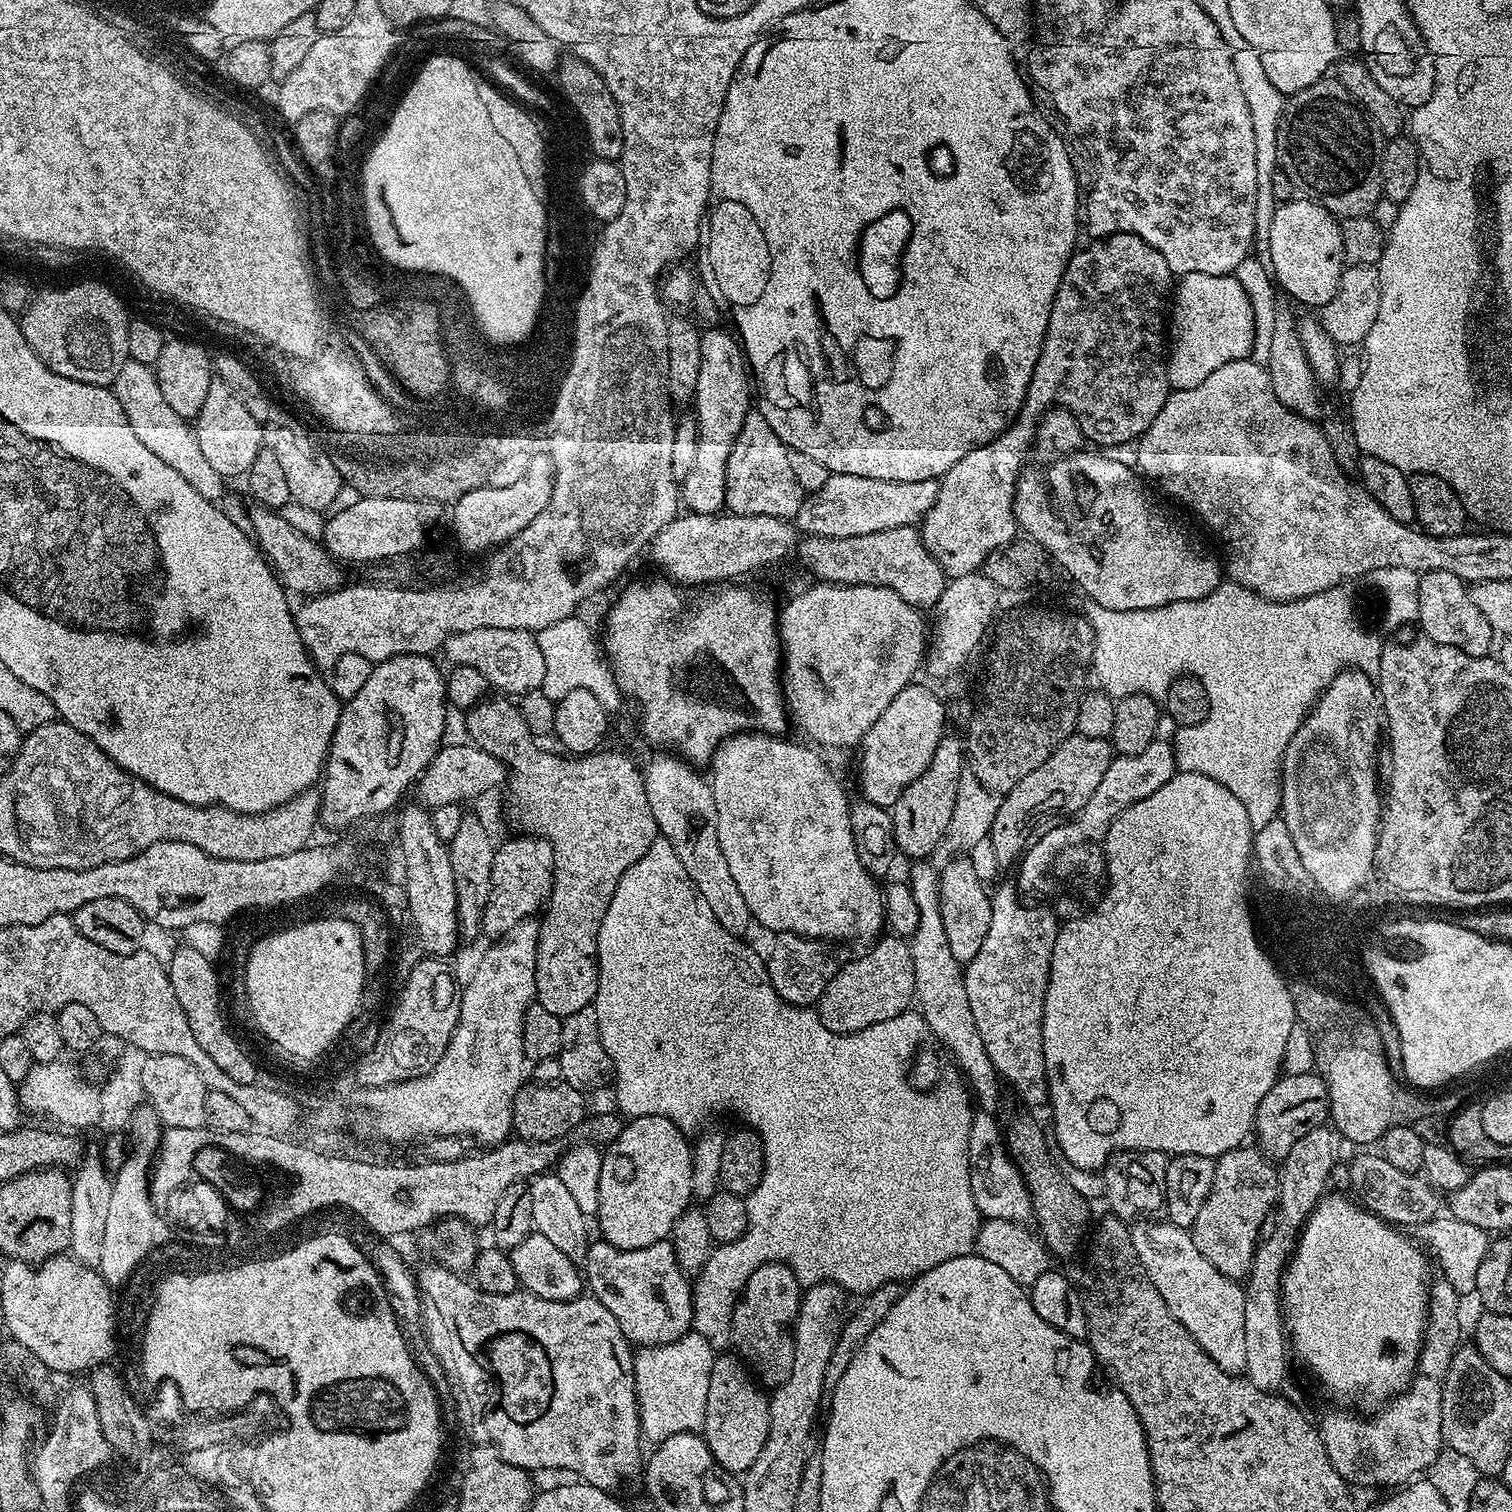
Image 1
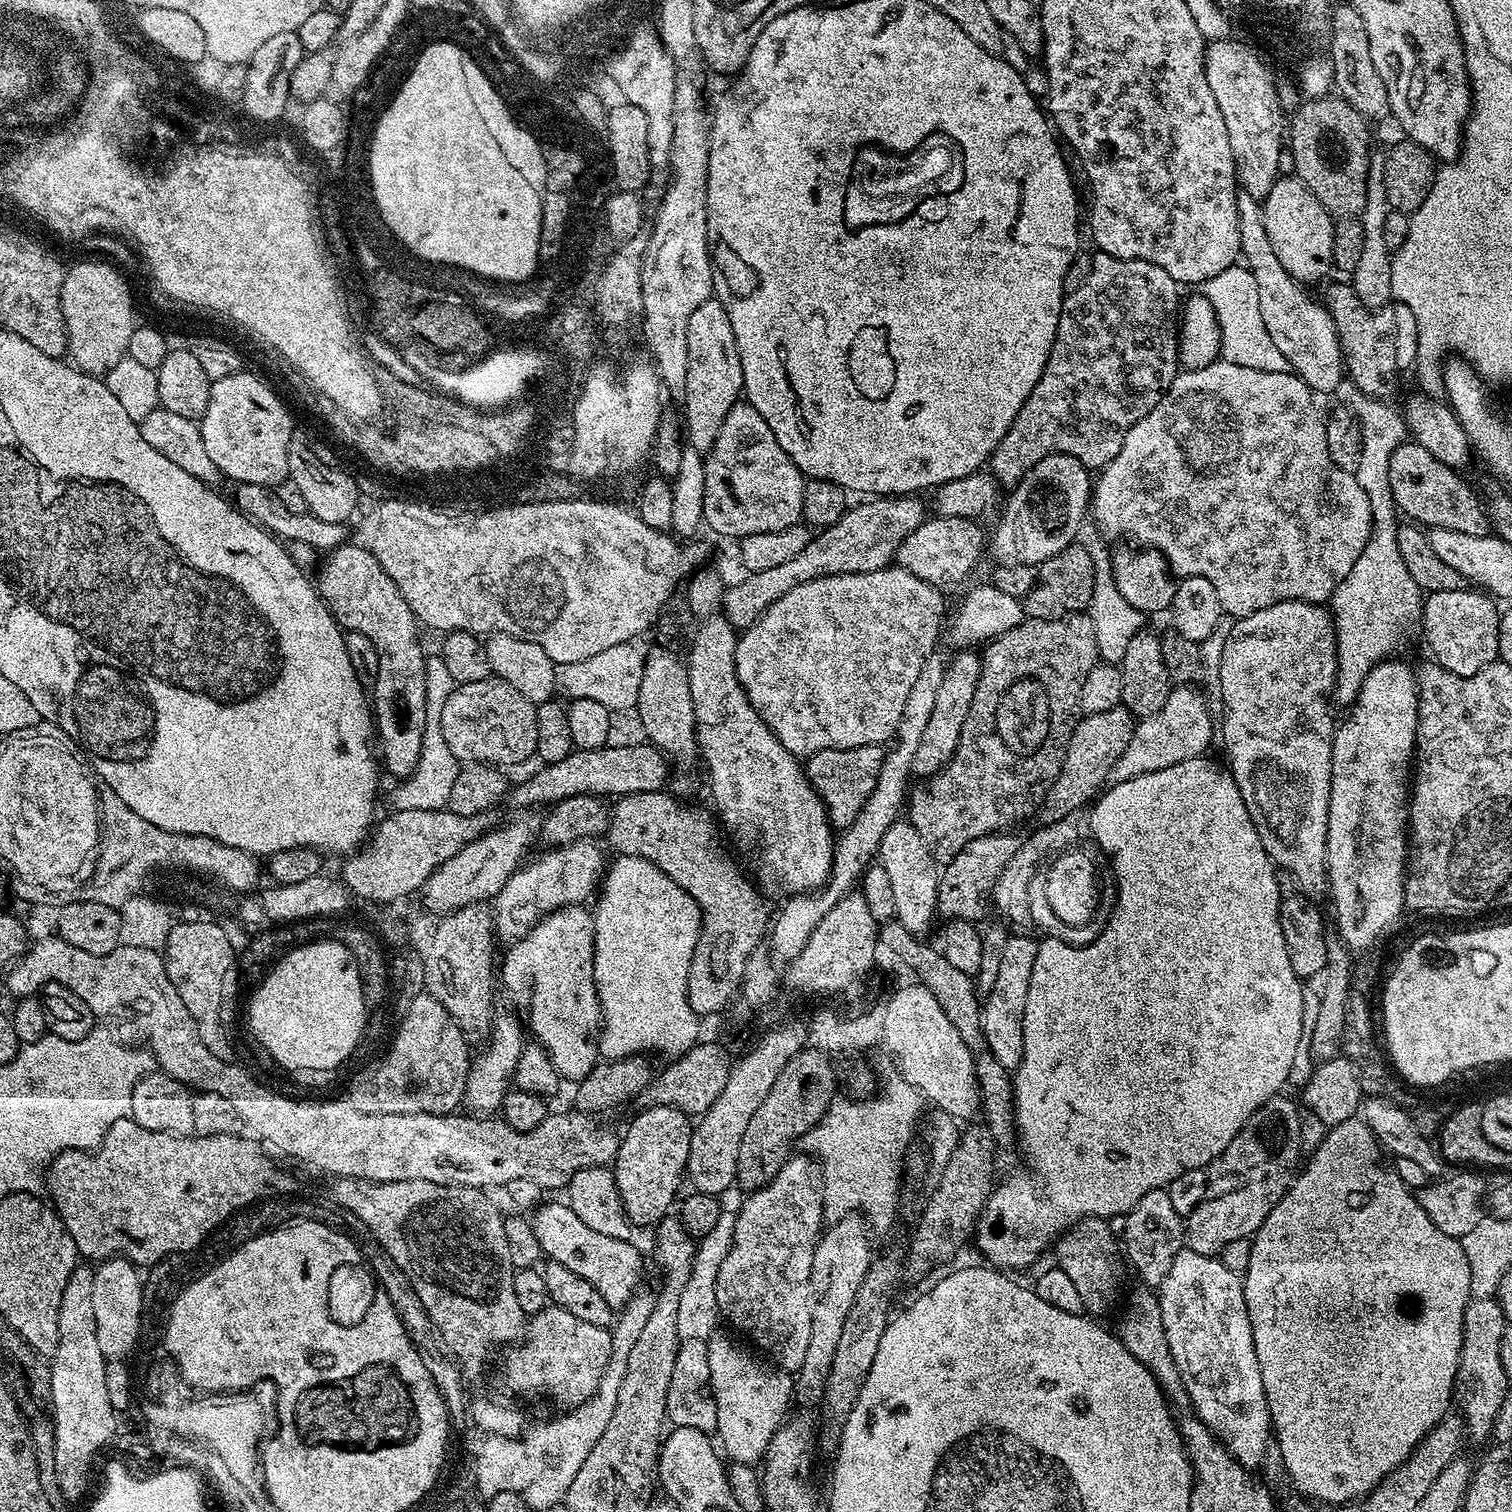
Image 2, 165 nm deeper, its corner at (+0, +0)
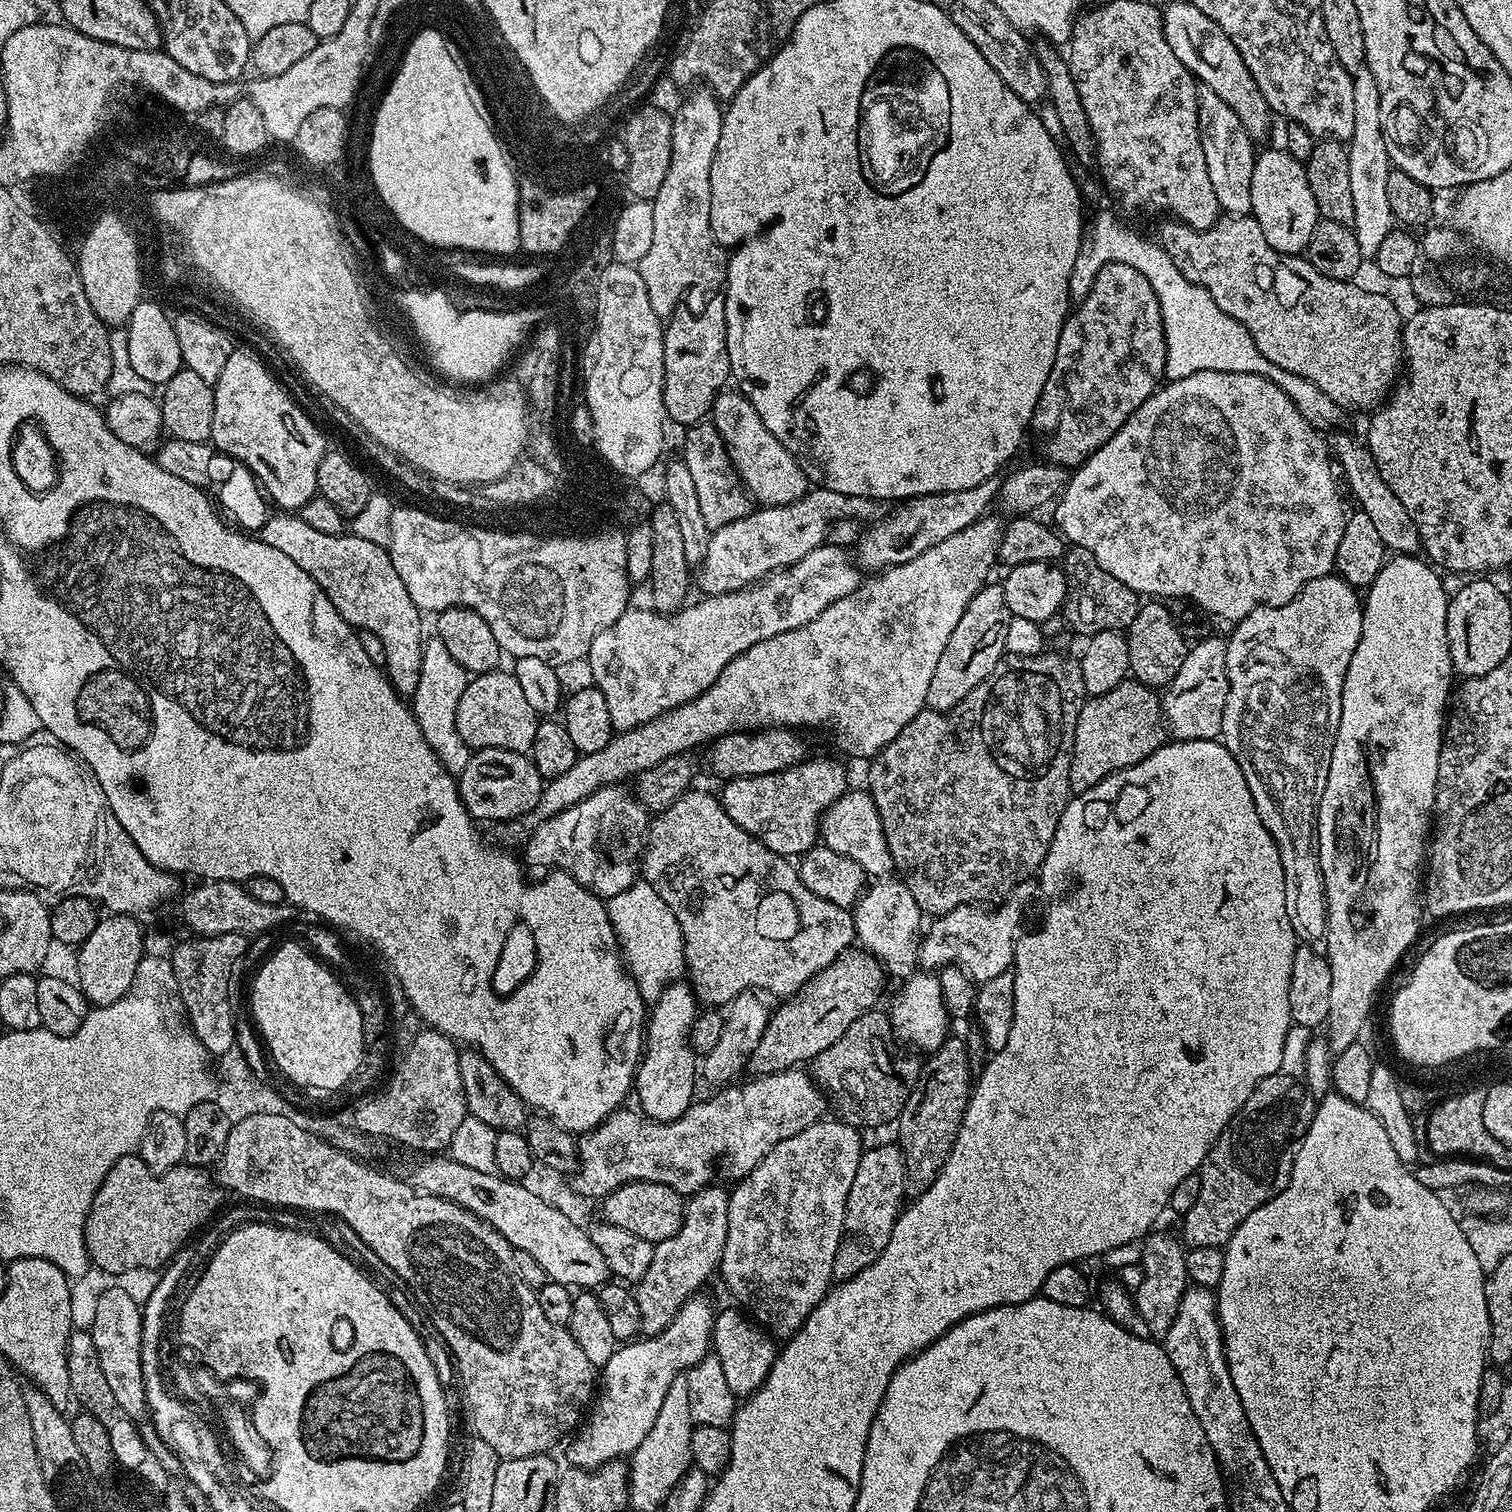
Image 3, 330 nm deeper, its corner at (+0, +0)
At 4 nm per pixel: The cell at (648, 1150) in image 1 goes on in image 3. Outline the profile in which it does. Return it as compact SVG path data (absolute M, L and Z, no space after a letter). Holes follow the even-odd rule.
M680 983L669 984L651 1007L650 1015L646 1020L646 1047L643 1049L642 1059L639 1068L636 1069L634 1081L634 1096L640 1099L639 1111L643 1112L645 1116L649 1116L651 1120L661 1120L663 1124L676 1120L683 1112L686 1112L697 1095L695 1092L696 1084L698 1085L698 1057L692 1051L690 1037L698 1015L698 1001L691 983Z

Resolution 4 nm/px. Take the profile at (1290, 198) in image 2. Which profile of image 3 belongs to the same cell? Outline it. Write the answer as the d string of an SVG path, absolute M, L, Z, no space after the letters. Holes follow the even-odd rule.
M1276 148L1261 151L1254 162L1251 201L1250 214L1258 226L1262 226L1262 234L1266 234L1266 242L1270 242L1274 250L1294 256L1307 249L1321 215L1310 190L1307 167L1301 161L1299 164L1290 153Z

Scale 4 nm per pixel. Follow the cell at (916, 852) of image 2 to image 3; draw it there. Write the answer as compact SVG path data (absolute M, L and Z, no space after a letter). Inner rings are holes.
M849 790L842 798L838 798L838 802L830 805L824 811L824 817L820 819L818 836L823 847L854 858L854 862L862 866L865 874L872 874L872 872L888 874L893 871L894 863L890 846L886 842L886 834L882 828L878 810L872 801L872 794L867 790L861 790L861 792Z

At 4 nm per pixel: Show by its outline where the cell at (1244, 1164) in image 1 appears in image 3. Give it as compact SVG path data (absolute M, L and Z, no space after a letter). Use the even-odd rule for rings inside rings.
M1281 1071L1258 1082L1254 1094L1250 1094L1242 1110L1234 1114L1228 1128L1222 1130L1222 1134L1216 1139L1214 1146L1210 1146L1206 1158L1200 1164L1198 1202L1194 1202L1194 1206L1190 1206L1190 1210L1182 1216L1184 1220L1182 1240L1189 1249L1202 1246L1221 1247L1227 1244L1234 1230L1238 1230L1238 1226L1246 1218L1246 1214L1254 1214L1258 1206L1270 1202L1270 1198L1286 1190L1294 1158L1298 1154L1298 1146L1314 1118L1316 1105L1317 1101L1299 1079L1284 1076Z

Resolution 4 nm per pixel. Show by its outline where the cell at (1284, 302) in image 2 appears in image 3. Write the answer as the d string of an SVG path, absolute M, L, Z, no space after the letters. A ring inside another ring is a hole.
M1208 87L1197 91L1199 98L1198 126L1202 138L1203 153L1209 171L1214 194L1217 195L1221 211L1231 216L1247 216L1252 211L1251 183L1254 162L1257 158L1255 141L1246 131L1234 110Z

